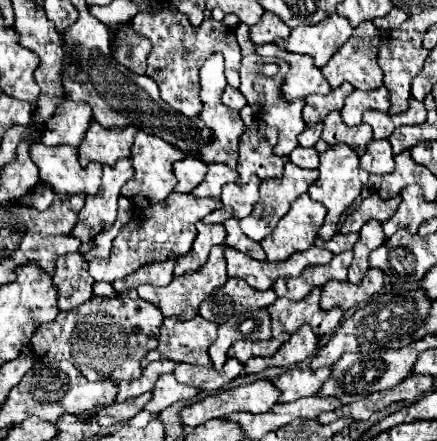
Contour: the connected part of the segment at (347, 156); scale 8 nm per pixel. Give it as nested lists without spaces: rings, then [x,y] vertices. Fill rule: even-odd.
[[[332,145],[332,147],[328,147],[326,153],[320,155],[318,179],[308,189],[308,195],[314,201],[320,201],[328,209],[324,225],[316,231],[318,239],[328,241],[328,239],[332,239],[338,233],[338,223],[340,223],[342,213],[354,203],[354,199],[362,193],[362,189],[366,185],[368,185],[368,173],[364,173],[364,169],[360,169],[358,155],[352,153],[352,149],[348,149],[348,145]]]

